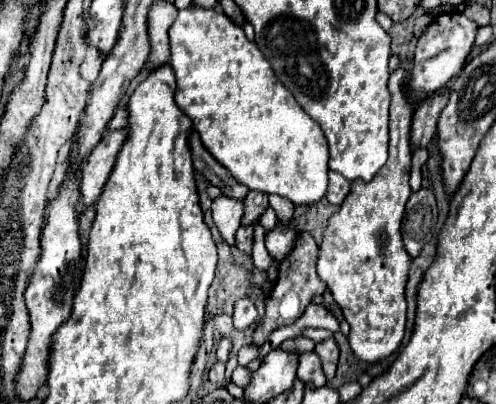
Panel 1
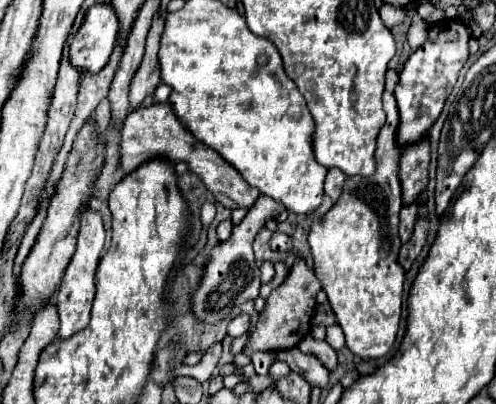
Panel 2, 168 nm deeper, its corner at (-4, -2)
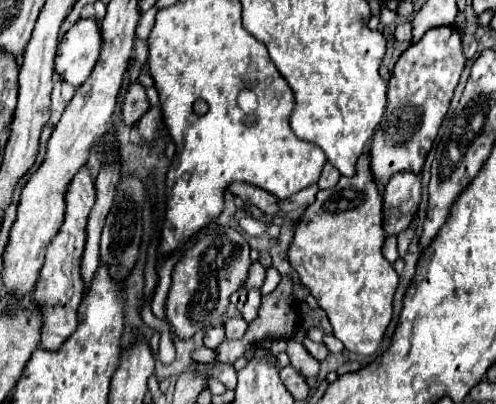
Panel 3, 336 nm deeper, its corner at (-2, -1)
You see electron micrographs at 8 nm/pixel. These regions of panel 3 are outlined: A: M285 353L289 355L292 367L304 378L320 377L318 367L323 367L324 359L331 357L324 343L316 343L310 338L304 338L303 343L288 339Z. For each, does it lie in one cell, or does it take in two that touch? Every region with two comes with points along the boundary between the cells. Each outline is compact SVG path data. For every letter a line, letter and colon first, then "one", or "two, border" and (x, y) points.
A: two, border (303, 343), (302, 346), (323, 363)

